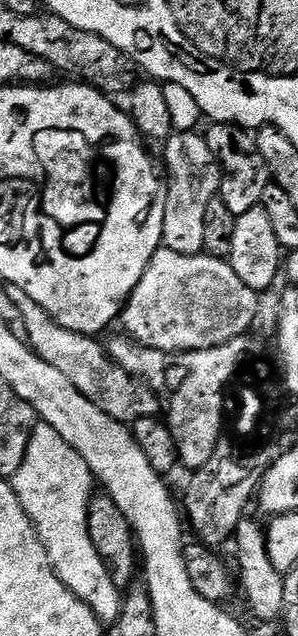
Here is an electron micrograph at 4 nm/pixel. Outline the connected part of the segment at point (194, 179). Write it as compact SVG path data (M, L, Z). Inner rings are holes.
M176 131L170 139L166 140L163 151L163 159L167 162L167 175L165 190L165 221L163 222L162 246L173 249L173 253L184 255L199 255L203 250L204 240L204 216L209 201L216 198L219 190L219 163L215 159L213 149L209 149L206 134L194 131Z

